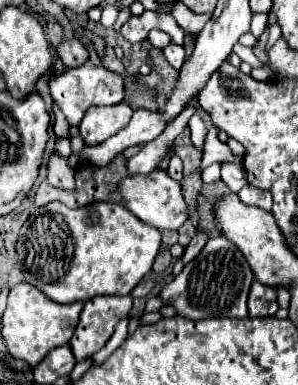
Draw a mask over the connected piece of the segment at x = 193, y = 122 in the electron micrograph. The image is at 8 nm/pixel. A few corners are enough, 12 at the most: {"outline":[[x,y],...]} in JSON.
{"outline":[[198,114],[190,118],[192,144],[202,146],[206,126]]}

